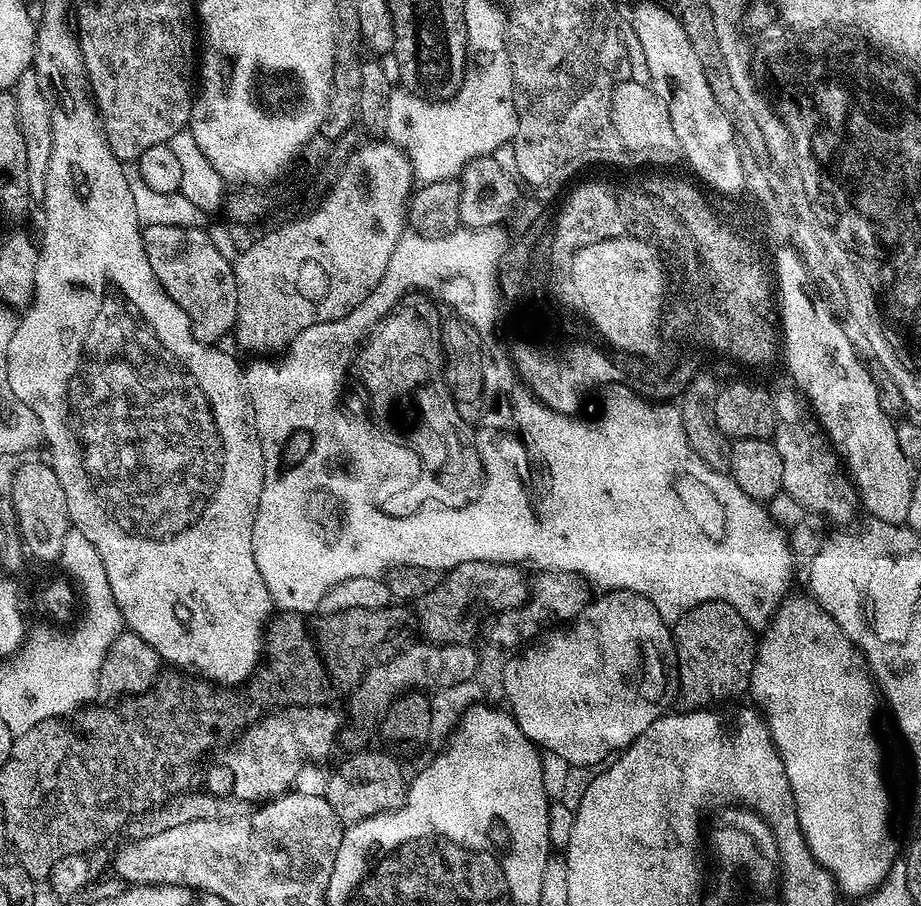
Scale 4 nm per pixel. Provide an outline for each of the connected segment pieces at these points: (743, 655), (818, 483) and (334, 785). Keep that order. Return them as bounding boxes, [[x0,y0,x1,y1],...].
[[672,600,757,710],[774,390,858,524],[322,752,406,825]]

